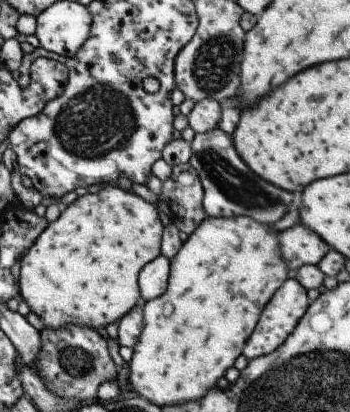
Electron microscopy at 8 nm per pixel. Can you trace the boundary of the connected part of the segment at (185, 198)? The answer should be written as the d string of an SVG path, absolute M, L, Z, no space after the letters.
M188 162L171 167L169 179L161 183L156 209L187 236L206 217L202 207L202 186L197 171Z

